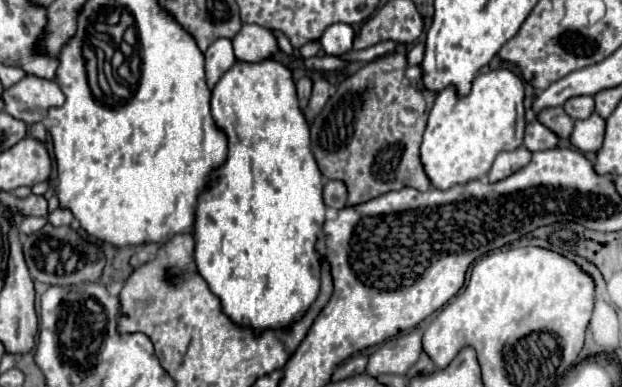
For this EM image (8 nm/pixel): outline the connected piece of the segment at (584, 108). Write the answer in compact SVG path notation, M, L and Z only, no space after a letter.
M575 96L575 98L569 98L569 100L563 104L563 110L565 110L573 120L587 118L587 116L591 116L591 112L595 110L593 96Z

